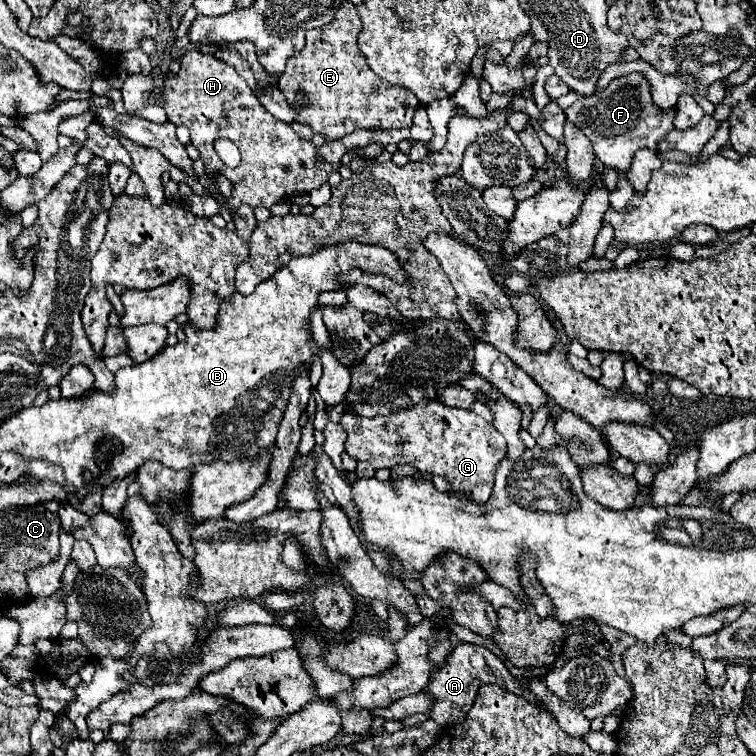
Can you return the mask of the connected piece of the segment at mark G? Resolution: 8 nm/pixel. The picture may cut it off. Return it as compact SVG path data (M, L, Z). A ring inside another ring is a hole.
M440 399L420 401L390 415L370 419L356 415L356 411L348 407L348 411L340 415L340 425L348 433L346 453L354 461L366 461L374 469L392 469L396 463L412 463L418 471L442 475L454 491L472 495L476 503L490 499L496 465L506 457L504 437L490 423L468 409L448 407Z

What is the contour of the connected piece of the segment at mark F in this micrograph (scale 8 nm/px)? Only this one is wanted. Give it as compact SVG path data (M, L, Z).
M634 71L622 77L616 77L606 91L600 95L600 101L576 101L566 111L566 117L580 125L584 135L594 145L594 153L598 161L602 161L606 167L614 167L618 171L628 171L632 157L638 149L658 149L658 143L664 135L674 131L674 119L676 119L676 107L660 109L650 95L650 81Z

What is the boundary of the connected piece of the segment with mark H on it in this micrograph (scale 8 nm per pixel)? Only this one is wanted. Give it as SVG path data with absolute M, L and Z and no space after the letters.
M186 51L182 57L182 67L176 75L164 77L164 91L162 91L162 107L168 115L168 121L176 125L186 125L190 129L190 143L200 151L206 171L220 171L220 161L214 161L214 139L230 139L236 143L242 155L242 163L236 169L224 169L220 171L224 177L230 179L234 185L232 197L226 201L230 211L234 213L240 203L248 203L250 207L272 207L280 199L292 197L297 194L307 194L319 188L328 181L328 175L338 173L340 169L340 157L346 153L344 145L340 141L330 141L324 145L316 146L312 141L302 139L296 134L288 123L280 123L268 111L264 111L264 105L258 101L254 91L244 83L244 79L238 75L234 67L228 67L226 63L220 63L214 55L204 55L200 51Z

